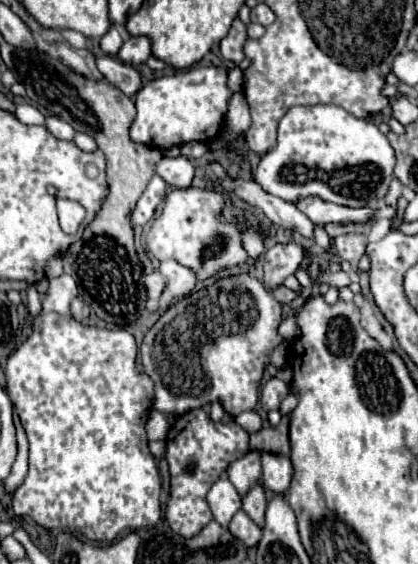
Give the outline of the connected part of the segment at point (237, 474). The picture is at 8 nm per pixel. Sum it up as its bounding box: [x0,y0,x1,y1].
[227,451,261,495]

